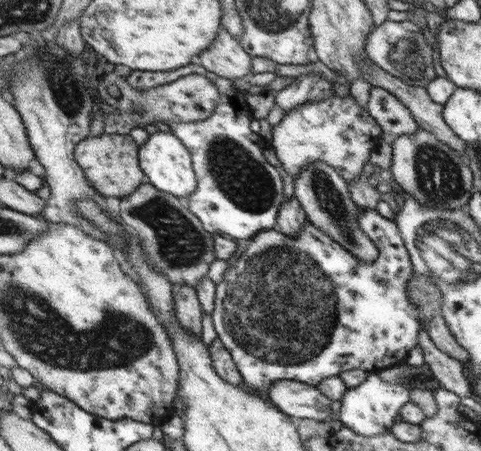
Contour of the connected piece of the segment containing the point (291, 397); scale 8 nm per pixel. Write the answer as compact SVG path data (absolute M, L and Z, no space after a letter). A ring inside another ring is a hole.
M298 381L272 382L265 397L295 421L310 418L316 422L325 422L332 414L331 398L323 395L318 387Z

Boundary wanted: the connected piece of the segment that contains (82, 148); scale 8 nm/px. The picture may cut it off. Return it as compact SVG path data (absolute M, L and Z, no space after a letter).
M106 134L86 137L76 146L76 159L93 188L108 198L129 196L146 182L140 163L140 146L131 134Z

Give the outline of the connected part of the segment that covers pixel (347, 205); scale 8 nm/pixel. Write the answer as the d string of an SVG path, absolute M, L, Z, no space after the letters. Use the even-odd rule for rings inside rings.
M318 160L308 164L300 176L294 178L294 197L302 204L306 212L308 224L318 228L342 248L346 248L358 262L372 264L378 258L378 247L374 241L362 231L358 220L359 206L352 200L347 182L338 174L334 167Z

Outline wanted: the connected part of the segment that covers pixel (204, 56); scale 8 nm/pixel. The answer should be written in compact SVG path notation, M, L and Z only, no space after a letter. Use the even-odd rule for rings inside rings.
M224 28L208 50L204 50L197 60L202 66L218 74L219 78L234 81L238 78L250 77L252 56L246 53L240 42Z

